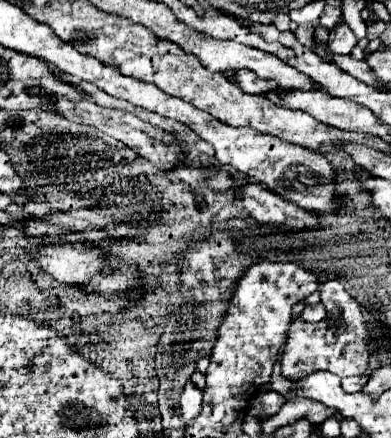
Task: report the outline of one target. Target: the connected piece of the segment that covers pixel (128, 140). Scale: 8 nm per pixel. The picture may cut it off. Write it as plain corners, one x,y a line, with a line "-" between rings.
84,97
84,99
78,101
78,103
72,103
72,101
66,101
66,99
58,99
58,103
56,103
56,113
64,115
68,121
92,125
92,127
96,127
96,129
100,129
100,131
112,135
114,139
118,139
118,141
122,141
124,145
132,147
132,149
134,149
136,153
140,153
142,157
150,159
158,169
172,169
172,167
176,167
178,163
184,161
184,159
178,159
180,151
184,153
184,149
176,143
176,139
174,139
170,133
166,133
166,131
162,131
162,129
158,129
158,127
154,127
154,125
150,125
150,123
140,121
140,119
138,119
136,115
132,115
132,113
124,113
124,111
118,111
118,109
100,107
100,105
96,105
94,101
90,101
88,97

